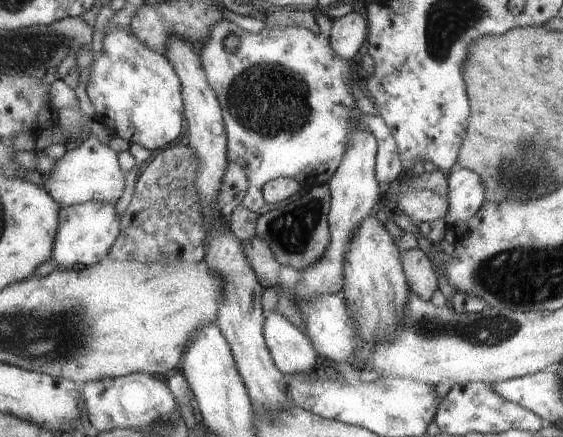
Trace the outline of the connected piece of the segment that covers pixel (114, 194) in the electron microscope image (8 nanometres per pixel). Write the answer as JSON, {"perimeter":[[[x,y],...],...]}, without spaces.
{"perimeter":[[[90,134],[77,148],[68,151],[58,161],[58,168],[52,174],[43,176],[45,190],[55,198],[62,207],[70,207],[86,202],[102,202],[117,205],[127,191],[128,174],[124,172],[119,154],[108,144],[103,144]]]}

